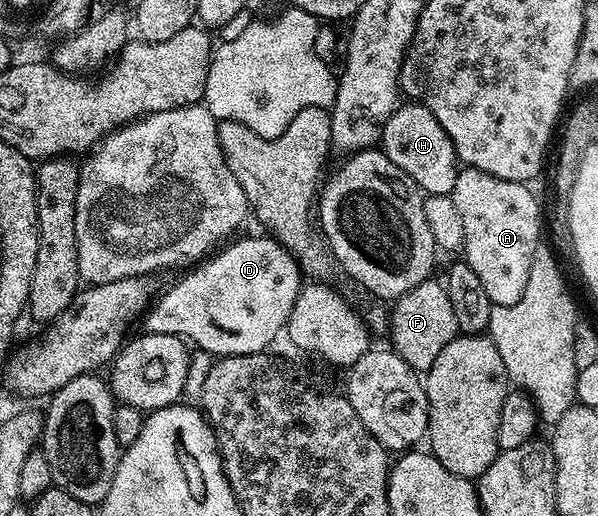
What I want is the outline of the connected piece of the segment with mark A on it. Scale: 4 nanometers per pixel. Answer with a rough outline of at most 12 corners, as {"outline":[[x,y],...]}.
{"outline":[[459,169],[464,261],[493,305],[524,295],[540,243],[525,182]]}

